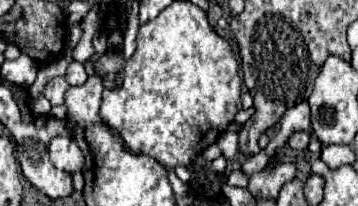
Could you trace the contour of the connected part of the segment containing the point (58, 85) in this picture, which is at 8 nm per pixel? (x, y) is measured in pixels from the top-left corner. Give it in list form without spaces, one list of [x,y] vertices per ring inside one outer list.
[[[60,76],[60,78],[54,78],[50,80],[50,84],[46,86],[46,92],[44,96],[50,100],[50,104],[64,104],[64,94],[68,90],[68,82]]]

